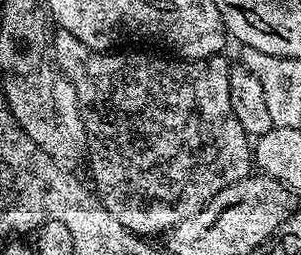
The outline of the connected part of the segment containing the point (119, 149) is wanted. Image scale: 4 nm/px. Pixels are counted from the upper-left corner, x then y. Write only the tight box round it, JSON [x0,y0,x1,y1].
[52,28,252,238]

